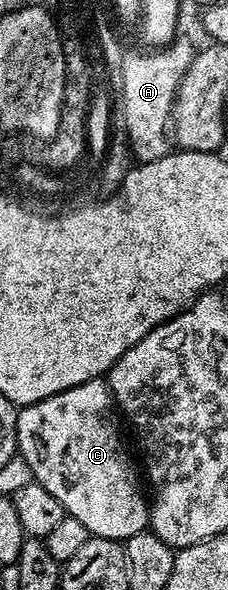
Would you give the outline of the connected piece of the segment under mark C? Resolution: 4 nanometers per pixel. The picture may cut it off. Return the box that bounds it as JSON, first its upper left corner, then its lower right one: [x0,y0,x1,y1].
[18,380,149,543]

